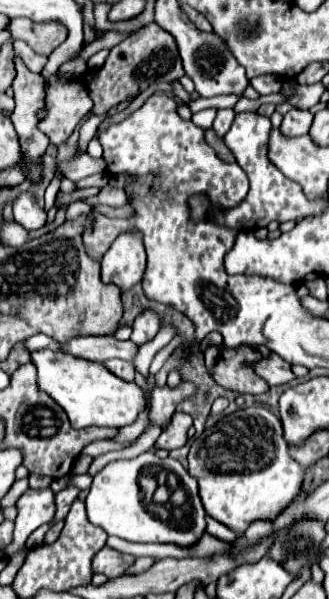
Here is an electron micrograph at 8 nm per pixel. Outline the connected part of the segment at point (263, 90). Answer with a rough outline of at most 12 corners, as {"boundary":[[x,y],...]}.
{"boundary":[[261,75],[250,80],[260,95],[278,93],[282,81],[276,75]]}

